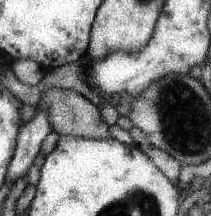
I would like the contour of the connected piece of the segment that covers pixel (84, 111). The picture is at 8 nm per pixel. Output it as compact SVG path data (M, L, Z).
M53 88L44 92L41 103L47 107L51 129L60 136L80 136L95 140L111 137L100 109L75 90Z

